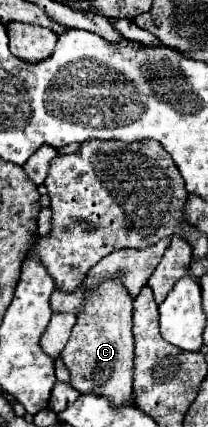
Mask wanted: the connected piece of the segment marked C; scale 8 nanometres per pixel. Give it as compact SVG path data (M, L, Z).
M100 280L92 288L82 282L76 292L54 288L50 296L54 312L76 312L78 322L72 328L72 338L62 350L62 360L70 372L70 386L80 394L96 394L110 400L114 408L132 400L132 296L120 280Z

